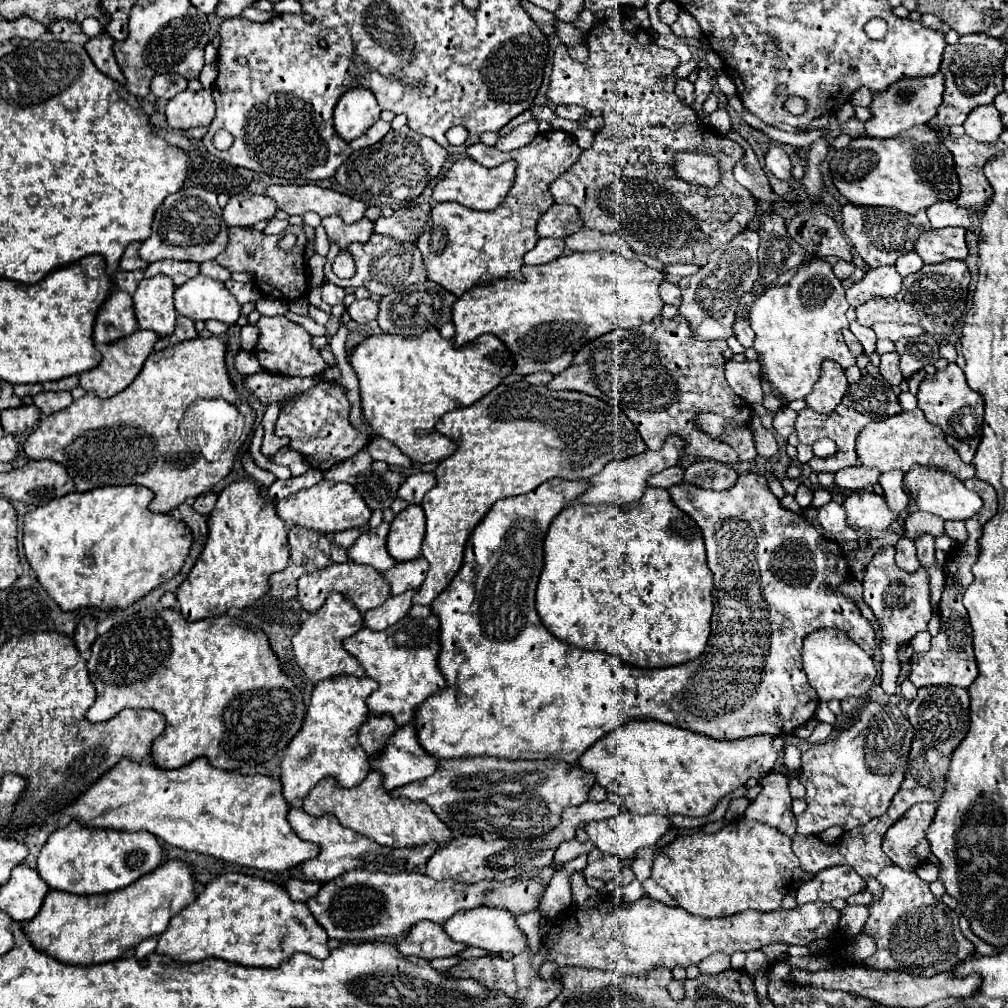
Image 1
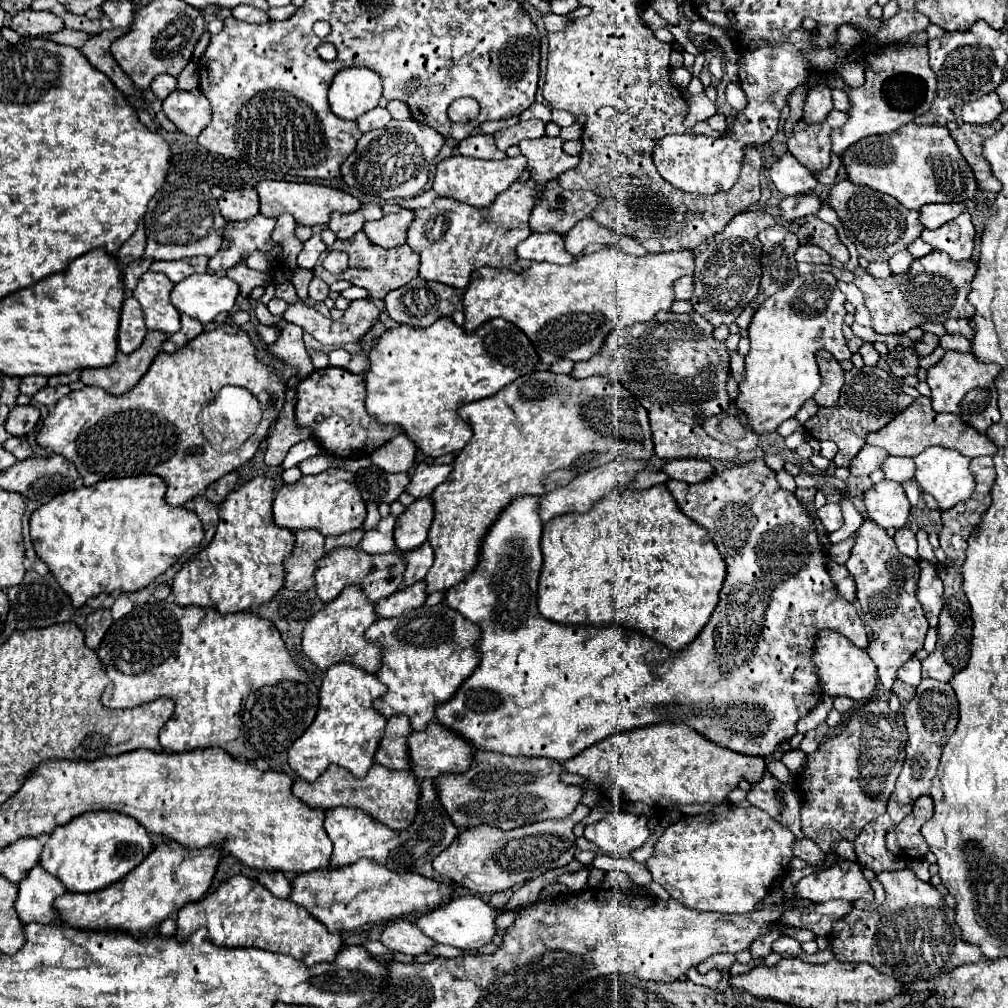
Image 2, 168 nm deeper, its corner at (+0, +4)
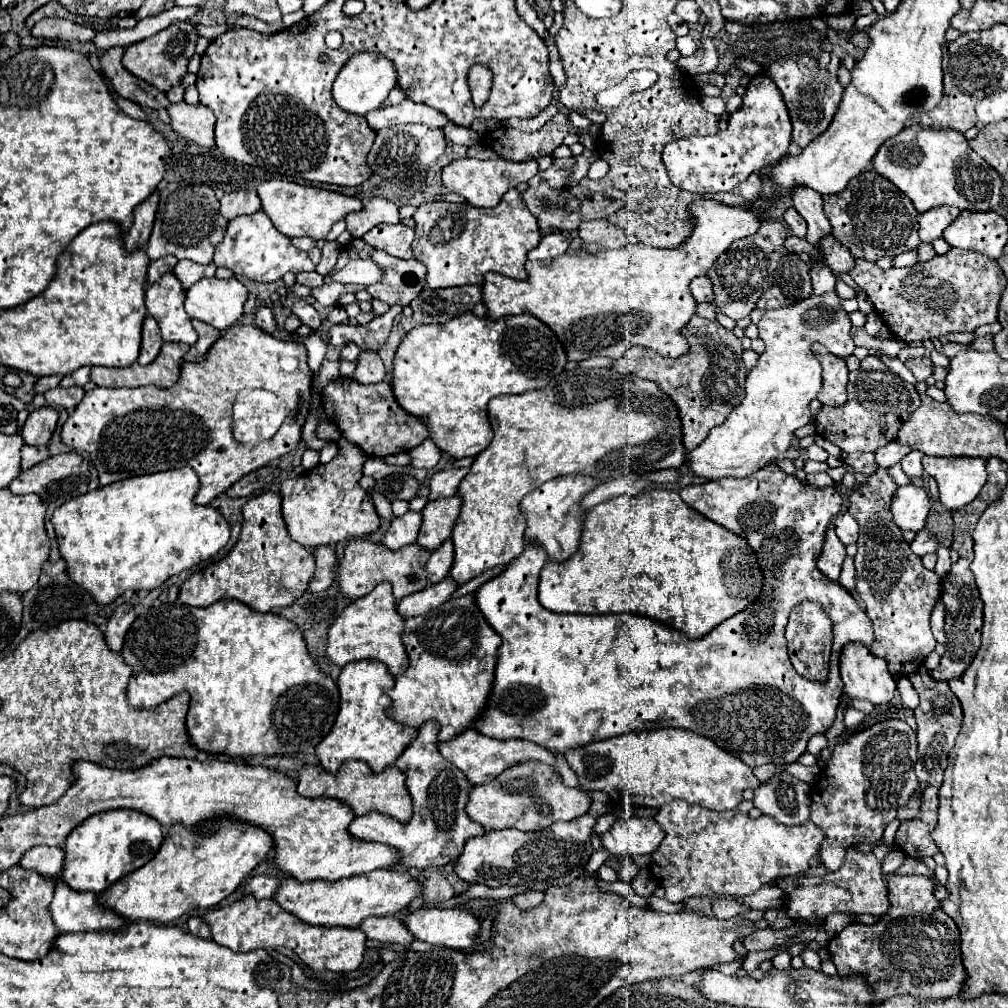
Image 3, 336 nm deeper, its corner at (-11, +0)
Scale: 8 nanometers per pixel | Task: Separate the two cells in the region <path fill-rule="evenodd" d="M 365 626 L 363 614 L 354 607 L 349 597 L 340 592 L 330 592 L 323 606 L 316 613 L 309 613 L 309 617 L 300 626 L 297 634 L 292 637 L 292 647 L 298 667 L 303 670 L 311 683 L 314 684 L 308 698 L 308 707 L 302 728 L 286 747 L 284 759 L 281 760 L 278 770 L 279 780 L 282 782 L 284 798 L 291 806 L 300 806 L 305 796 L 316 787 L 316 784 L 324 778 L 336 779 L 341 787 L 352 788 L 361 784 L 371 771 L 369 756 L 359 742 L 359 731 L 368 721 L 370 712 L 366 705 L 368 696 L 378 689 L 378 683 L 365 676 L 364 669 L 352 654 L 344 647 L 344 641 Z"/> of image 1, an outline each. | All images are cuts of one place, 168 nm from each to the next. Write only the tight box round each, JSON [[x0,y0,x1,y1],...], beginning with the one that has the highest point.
[[292,592,365,684],[278,674,378,806]]

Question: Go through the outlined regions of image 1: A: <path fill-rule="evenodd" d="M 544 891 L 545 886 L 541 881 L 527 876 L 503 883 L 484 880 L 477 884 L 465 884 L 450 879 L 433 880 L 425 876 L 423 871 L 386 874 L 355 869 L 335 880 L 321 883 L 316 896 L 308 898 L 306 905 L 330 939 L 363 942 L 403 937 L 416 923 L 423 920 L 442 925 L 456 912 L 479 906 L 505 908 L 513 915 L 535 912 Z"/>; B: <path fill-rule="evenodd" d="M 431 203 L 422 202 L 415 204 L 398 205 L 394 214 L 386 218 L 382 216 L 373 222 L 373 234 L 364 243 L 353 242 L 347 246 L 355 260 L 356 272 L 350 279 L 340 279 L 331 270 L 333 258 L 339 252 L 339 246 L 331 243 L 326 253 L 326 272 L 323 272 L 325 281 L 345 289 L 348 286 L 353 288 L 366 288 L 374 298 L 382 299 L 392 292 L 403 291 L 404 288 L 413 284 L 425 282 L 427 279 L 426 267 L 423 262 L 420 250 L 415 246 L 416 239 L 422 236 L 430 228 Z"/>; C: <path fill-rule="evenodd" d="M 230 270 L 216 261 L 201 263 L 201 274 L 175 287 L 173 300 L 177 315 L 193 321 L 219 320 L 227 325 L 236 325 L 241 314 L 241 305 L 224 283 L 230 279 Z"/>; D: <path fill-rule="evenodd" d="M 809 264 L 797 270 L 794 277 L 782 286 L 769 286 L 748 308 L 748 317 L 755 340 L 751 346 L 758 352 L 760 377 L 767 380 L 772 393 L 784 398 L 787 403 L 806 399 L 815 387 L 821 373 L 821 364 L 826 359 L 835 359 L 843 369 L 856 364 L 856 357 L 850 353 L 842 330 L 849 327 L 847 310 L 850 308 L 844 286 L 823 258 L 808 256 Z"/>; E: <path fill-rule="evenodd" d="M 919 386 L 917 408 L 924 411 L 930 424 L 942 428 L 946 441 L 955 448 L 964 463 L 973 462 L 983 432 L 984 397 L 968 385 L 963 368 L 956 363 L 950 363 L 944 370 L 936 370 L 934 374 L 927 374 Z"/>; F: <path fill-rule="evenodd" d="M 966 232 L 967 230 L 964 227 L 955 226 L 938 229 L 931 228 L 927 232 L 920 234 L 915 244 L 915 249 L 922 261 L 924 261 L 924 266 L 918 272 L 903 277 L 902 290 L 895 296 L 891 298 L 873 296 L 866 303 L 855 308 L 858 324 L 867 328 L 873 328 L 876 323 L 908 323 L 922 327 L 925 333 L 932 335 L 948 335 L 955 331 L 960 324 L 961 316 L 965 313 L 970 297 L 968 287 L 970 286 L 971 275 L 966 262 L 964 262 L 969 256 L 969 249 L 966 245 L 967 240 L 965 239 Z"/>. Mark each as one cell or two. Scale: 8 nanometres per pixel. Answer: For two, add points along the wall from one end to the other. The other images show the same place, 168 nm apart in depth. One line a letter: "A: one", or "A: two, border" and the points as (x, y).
A: one
B: two, border (373, 233), (389, 235), (398, 241), (414, 243)
C: two, border (201, 274), (213, 277), (224, 282)
D: one
E: one
F: two, border (963, 261), (961, 259), (945, 259), (936, 263), (924, 263)

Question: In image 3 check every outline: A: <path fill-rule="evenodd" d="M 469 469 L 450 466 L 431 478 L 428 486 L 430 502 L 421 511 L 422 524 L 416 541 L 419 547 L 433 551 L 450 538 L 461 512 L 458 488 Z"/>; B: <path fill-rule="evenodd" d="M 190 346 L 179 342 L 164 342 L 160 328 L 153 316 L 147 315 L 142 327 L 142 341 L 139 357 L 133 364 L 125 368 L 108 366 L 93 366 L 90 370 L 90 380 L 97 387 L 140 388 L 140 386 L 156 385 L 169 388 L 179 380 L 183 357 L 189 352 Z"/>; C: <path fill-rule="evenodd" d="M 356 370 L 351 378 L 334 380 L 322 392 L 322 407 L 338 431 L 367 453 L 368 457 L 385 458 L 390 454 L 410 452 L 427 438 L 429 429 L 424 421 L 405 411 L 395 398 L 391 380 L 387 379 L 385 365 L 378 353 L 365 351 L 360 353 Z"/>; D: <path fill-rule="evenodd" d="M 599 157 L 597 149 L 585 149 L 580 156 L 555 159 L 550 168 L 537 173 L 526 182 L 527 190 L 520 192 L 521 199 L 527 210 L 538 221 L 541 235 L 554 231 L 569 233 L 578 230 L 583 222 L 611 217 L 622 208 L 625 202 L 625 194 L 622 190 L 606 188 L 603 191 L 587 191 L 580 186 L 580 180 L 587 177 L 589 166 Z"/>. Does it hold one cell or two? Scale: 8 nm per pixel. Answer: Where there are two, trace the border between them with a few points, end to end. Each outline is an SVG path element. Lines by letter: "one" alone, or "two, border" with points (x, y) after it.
A: two, border (457, 495), (443, 497), (430, 500)
B: two, border (164, 342), (156, 356), (149, 363), (142, 365), (135, 361)
C: two, border (351, 377), (359, 383), (365, 384), (375, 383), (383, 378), (386, 379)
D: one

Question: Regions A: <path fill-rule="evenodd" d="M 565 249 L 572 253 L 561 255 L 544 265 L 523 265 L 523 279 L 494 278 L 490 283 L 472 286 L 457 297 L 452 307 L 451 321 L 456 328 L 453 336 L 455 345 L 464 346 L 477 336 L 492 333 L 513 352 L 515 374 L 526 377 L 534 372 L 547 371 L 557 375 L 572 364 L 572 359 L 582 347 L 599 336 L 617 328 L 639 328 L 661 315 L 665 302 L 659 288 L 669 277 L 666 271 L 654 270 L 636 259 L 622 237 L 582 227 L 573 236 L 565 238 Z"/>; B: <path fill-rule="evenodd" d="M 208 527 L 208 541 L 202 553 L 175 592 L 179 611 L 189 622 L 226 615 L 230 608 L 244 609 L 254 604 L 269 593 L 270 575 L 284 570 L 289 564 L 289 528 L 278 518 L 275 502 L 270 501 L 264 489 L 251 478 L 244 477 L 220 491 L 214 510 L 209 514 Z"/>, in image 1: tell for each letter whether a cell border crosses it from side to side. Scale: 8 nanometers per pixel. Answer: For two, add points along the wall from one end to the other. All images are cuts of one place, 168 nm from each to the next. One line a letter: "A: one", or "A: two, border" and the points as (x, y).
A: two, border (572, 253), (608, 249), (626, 257), (635, 258)
B: one

